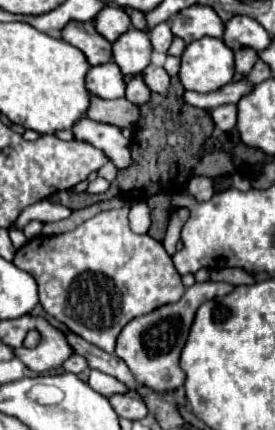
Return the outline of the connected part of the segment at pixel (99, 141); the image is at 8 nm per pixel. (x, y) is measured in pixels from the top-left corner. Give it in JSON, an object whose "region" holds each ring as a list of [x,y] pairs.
{"region":[[[79,118],[73,124],[73,134],[77,140],[85,140],[95,148],[103,150],[105,156],[117,166],[117,170],[125,170],[133,164],[129,140],[123,138],[121,130],[111,124],[93,122],[89,118]]]}

